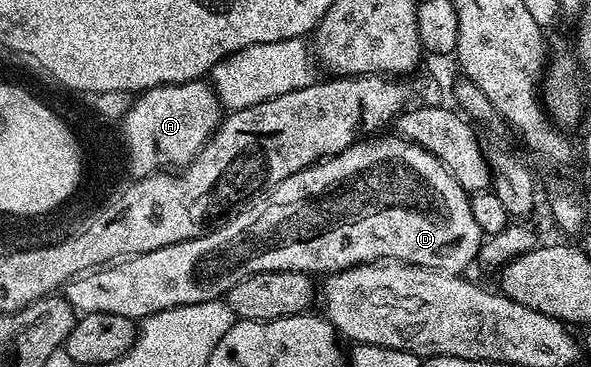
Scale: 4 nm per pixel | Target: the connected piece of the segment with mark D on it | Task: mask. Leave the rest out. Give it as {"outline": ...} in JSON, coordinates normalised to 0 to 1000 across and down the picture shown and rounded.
{"outline":[[[665,362],[650,368],[624,373],[616,384],[597,390],[570,422],[560,422],[530,444],[526,452],[513,458],[506,471],[492,471],[492,482],[486,482],[486,493],[472,493],[472,504],[465,504],[465,515],[447,534],[448,545],[443,540],[440,548],[430,550],[416,575],[404,580],[404,591],[384,602],[376,619],[367,619],[360,629],[349,629],[345,640],[328,651],[291,662],[276,678],[262,678],[255,689],[220,695],[203,711],[193,711],[179,725],[146,738],[142,749],[130,749],[125,760],[117,763],[107,785],[112,820],[117,823],[125,847],[137,858],[195,853],[201,864],[237,875],[247,869],[250,858],[261,858],[291,837],[337,831],[365,815],[379,817],[389,787],[404,766],[411,766],[421,749],[445,744],[447,738],[513,738],[518,744],[543,738],[541,744],[562,744],[565,738],[584,738],[589,728],[604,728],[609,717],[665,708],[673,717],[694,717],[704,728],[726,728],[731,738],[753,738],[758,749],[785,741],[785,728],[797,725],[800,703],[809,703],[814,695],[814,665],[817,659],[817,632],[809,605],[804,602],[804,580],[797,580],[795,523],[787,520],[783,504],[772,490],[758,458],[723,406]]]}

